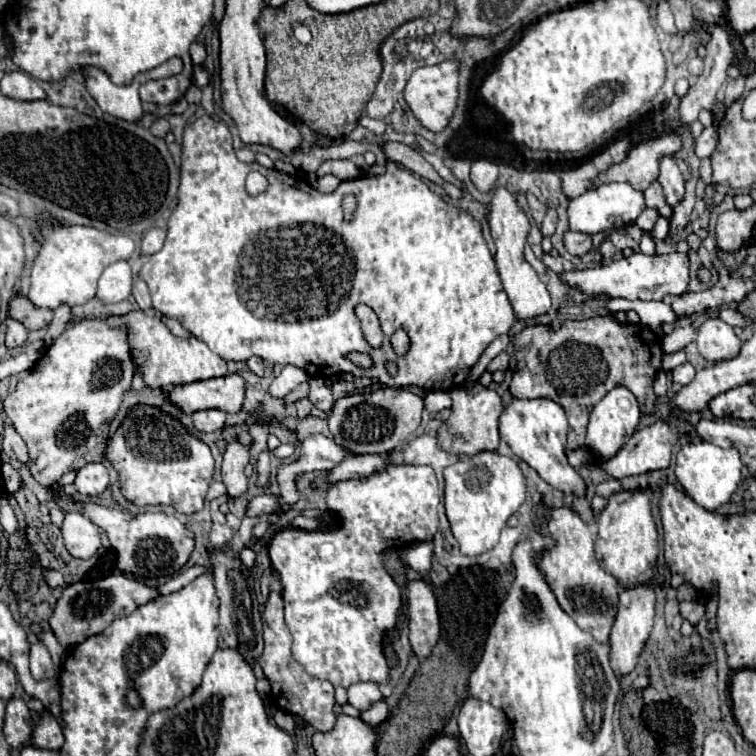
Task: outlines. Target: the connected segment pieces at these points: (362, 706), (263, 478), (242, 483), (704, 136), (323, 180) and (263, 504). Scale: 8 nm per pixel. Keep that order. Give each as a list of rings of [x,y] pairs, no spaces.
[[[353,683],[347,689],[347,695],[349,695],[349,703],[359,711],[365,711],[369,705],[383,699],[383,695],[375,683]]]
[[[263,451],[259,455],[259,461],[257,461],[257,473],[259,473],[259,483],[267,483],[267,477],[269,477],[269,453]]]
[[[233,441],[227,445],[225,455],[223,455],[223,465],[221,465],[221,475],[223,483],[227,487],[229,499],[237,499],[243,493],[247,493],[249,479],[245,475],[245,465],[249,463],[249,453],[247,447]]]
[[[707,127],[701,133],[701,137],[695,141],[695,153],[697,153],[697,157],[711,157],[715,147],[717,147],[717,129]]]
[[[335,175],[319,177],[319,179],[313,183],[313,187],[315,187],[317,191],[323,191],[323,193],[331,193],[331,191],[335,191],[337,185],[339,185],[339,179],[337,179]]]
[[[265,493],[265,495],[259,495],[259,497],[249,501],[249,505],[247,505],[247,515],[249,517],[263,515],[263,513],[267,513],[267,515],[281,513],[281,505],[279,505],[279,497],[277,495]]]

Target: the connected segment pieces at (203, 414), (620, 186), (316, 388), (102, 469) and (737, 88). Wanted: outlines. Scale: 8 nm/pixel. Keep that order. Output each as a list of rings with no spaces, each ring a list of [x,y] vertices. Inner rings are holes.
[[[205,409],[205,411],[195,411],[193,413],[193,423],[199,431],[219,431],[227,423],[227,413],[219,409]]]
[[[607,183],[571,199],[569,209],[567,209],[569,229],[579,231],[579,233],[589,233],[589,235],[623,229],[625,225],[633,223],[645,207],[647,205],[645,205],[643,191],[635,191],[635,187],[631,187],[629,183]]]
[[[311,379],[309,381],[309,401],[325,413],[329,413],[333,403],[335,403],[335,399],[331,395],[331,389],[325,385],[323,379]]]
[[[89,463],[87,467],[77,471],[77,477],[75,477],[73,485],[81,495],[95,497],[95,495],[103,493],[109,485],[107,467],[103,463]]]
[[[737,77],[737,79],[733,79],[733,81],[727,83],[727,89],[725,89],[725,105],[729,107],[741,95],[743,95],[743,77]]]

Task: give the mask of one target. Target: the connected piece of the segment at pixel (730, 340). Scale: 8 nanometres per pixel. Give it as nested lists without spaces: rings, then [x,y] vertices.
[[[711,317],[697,331],[697,349],[707,361],[715,363],[735,357],[741,349],[741,341],[733,333],[731,325],[719,317]]]

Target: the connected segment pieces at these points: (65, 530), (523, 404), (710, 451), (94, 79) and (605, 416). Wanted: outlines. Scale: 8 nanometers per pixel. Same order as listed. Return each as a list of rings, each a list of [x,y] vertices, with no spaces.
[[[65,513],[61,533],[67,551],[77,559],[89,559],[101,547],[99,527],[81,513]]]
[[[513,399],[509,405],[503,407],[503,415],[499,417],[501,439],[513,449],[519,459],[529,463],[555,489],[583,495],[585,483],[565,457],[567,429],[569,425],[563,409],[551,399]]]
[[[693,441],[685,443],[679,453],[677,453],[677,465],[675,465],[675,475],[685,489],[685,493],[701,507],[715,511],[723,503],[731,499],[731,495],[737,491],[737,485],[743,477],[743,463],[739,459],[739,453],[735,447],[723,449],[717,447],[709,441]]]
[[[83,67],[83,75],[87,91],[105,113],[131,123],[139,121],[145,115],[135,85],[113,85],[105,71],[97,67]]]
[[[625,387],[611,389],[591,411],[585,447],[591,447],[591,455],[595,455],[595,459],[599,459],[599,463],[603,463],[603,459],[611,459],[611,455],[615,455],[615,451],[619,451],[619,447],[623,447],[623,443],[627,443],[627,439],[633,435],[633,431],[637,429],[639,417],[641,417],[641,413],[639,413],[635,395]]]

